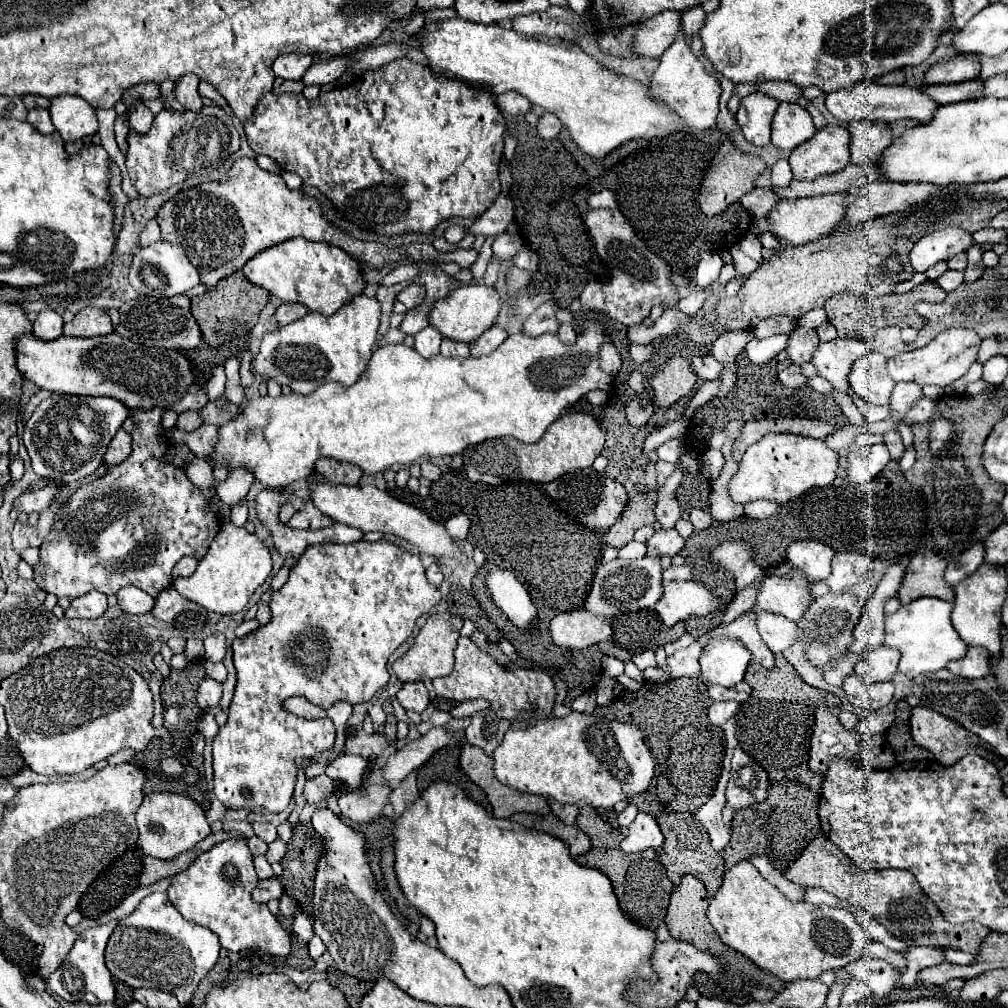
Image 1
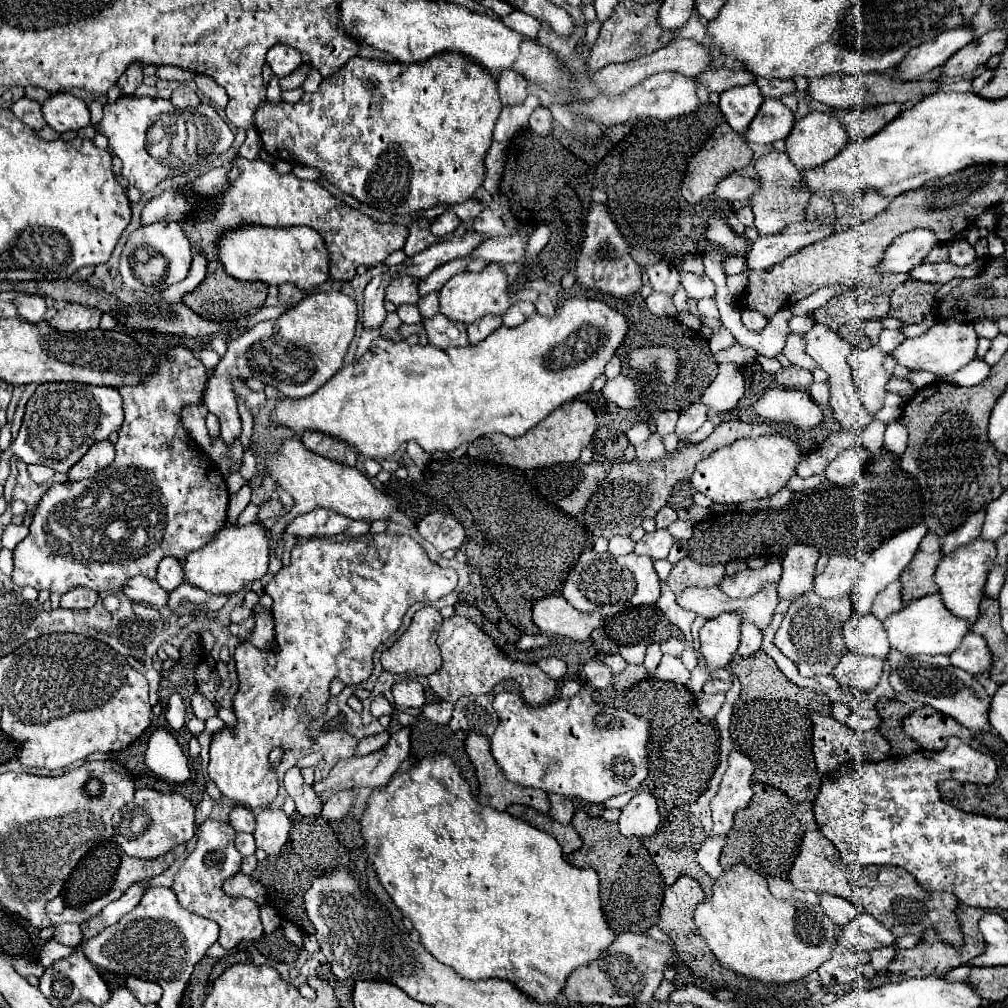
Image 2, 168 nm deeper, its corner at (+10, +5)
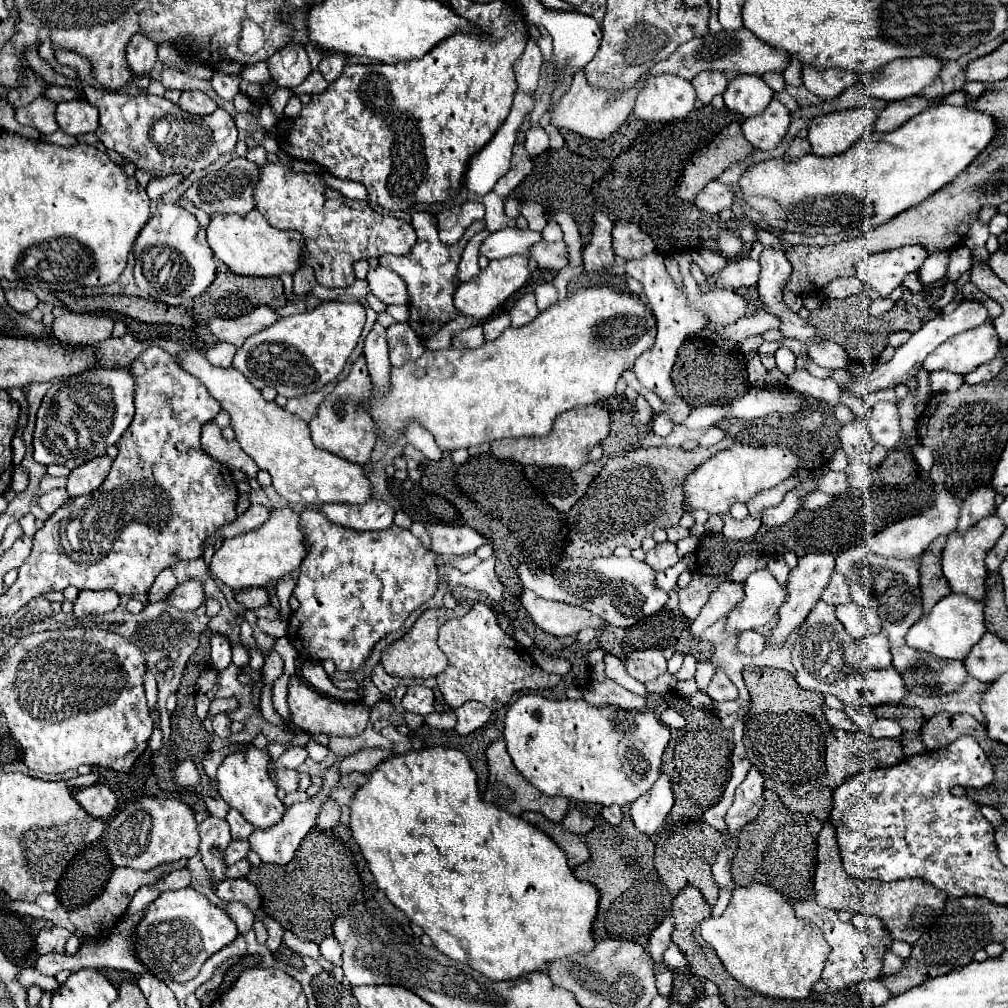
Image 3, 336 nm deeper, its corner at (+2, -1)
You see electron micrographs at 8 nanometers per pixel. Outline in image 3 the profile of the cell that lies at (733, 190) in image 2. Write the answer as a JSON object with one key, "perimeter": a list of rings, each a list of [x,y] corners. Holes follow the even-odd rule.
{"perimeter":[[[712,180],[710,184],[706,184],[692,200],[692,204],[708,214],[718,214],[724,208],[730,208],[734,202],[734,192],[720,184],[718,180]]]}

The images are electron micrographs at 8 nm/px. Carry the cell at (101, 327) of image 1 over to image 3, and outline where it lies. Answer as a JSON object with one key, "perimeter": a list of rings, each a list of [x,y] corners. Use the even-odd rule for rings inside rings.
{"perimeter":[[[74,312],[58,316],[52,324],[54,336],[62,344],[70,346],[94,346],[98,342],[104,342],[112,336],[112,328],[114,322],[108,316],[74,314]]]}

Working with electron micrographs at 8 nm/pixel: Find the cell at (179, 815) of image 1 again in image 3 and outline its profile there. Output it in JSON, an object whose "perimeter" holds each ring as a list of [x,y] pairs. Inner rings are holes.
{"perimeter":[[[140,798],[122,806],[110,818],[106,852],[116,868],[128,866],[136,870],[152,870],[166,862],[192,858],[198,852],[198,844],[198,824],[194,820],[194,812],[186,804],[168,798]]]}

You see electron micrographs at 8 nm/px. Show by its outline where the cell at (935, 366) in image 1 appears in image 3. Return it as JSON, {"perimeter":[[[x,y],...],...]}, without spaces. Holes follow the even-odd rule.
{"perimeter":[[[984,322],[978,328],[962,332],[944,344],[944,370],[966,374],[980,364],[996,358],[1000,350],[1000,338],[992,322]]]}

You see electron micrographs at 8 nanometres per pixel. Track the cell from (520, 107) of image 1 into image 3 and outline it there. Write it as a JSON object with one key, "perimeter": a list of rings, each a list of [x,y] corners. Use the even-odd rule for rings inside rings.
{"perimeter":[[[528,40],[524,54],[520,56],[520,60],[516,62],[516,82],[518,82],[518,90],[522,92],[532,92],[538,88],[538,80],[540,80],[540,66],[542,66],[542,52],[536,44],[536,40]]]}

